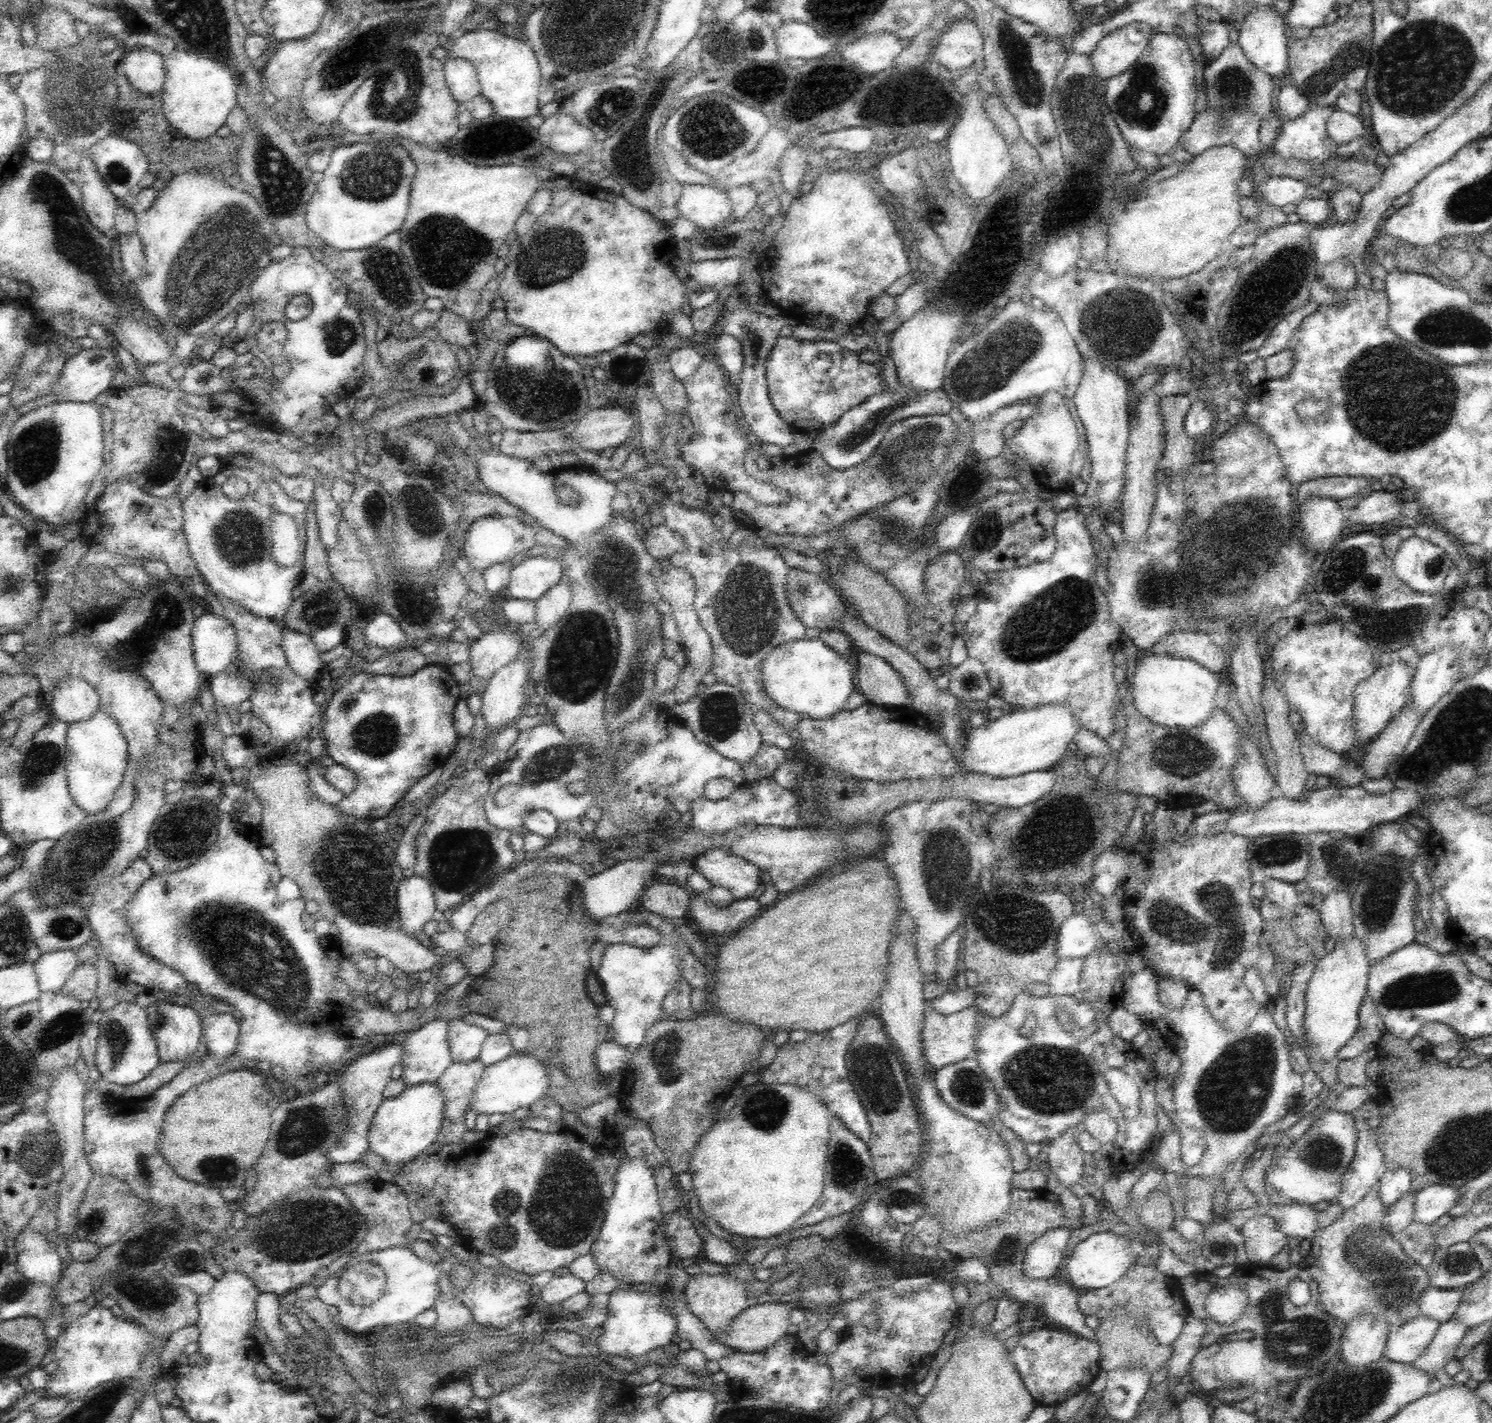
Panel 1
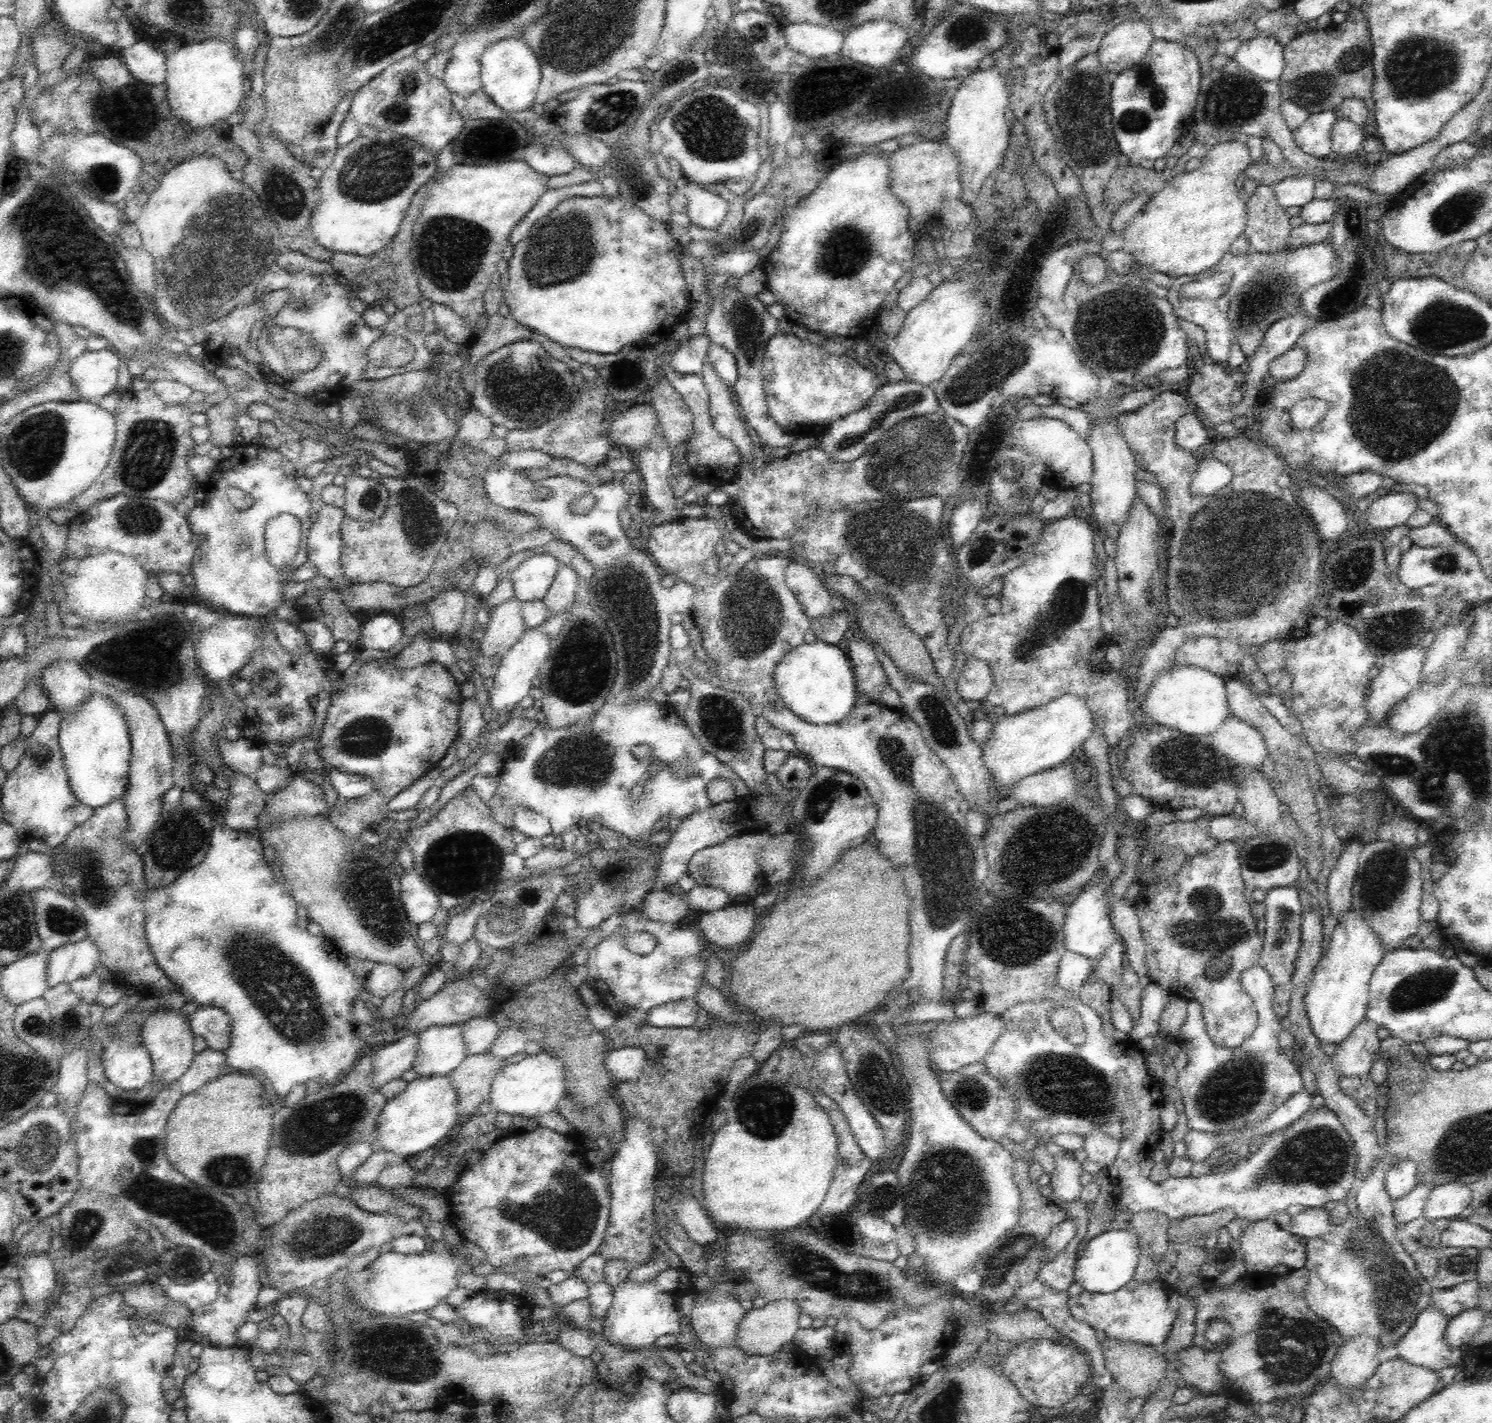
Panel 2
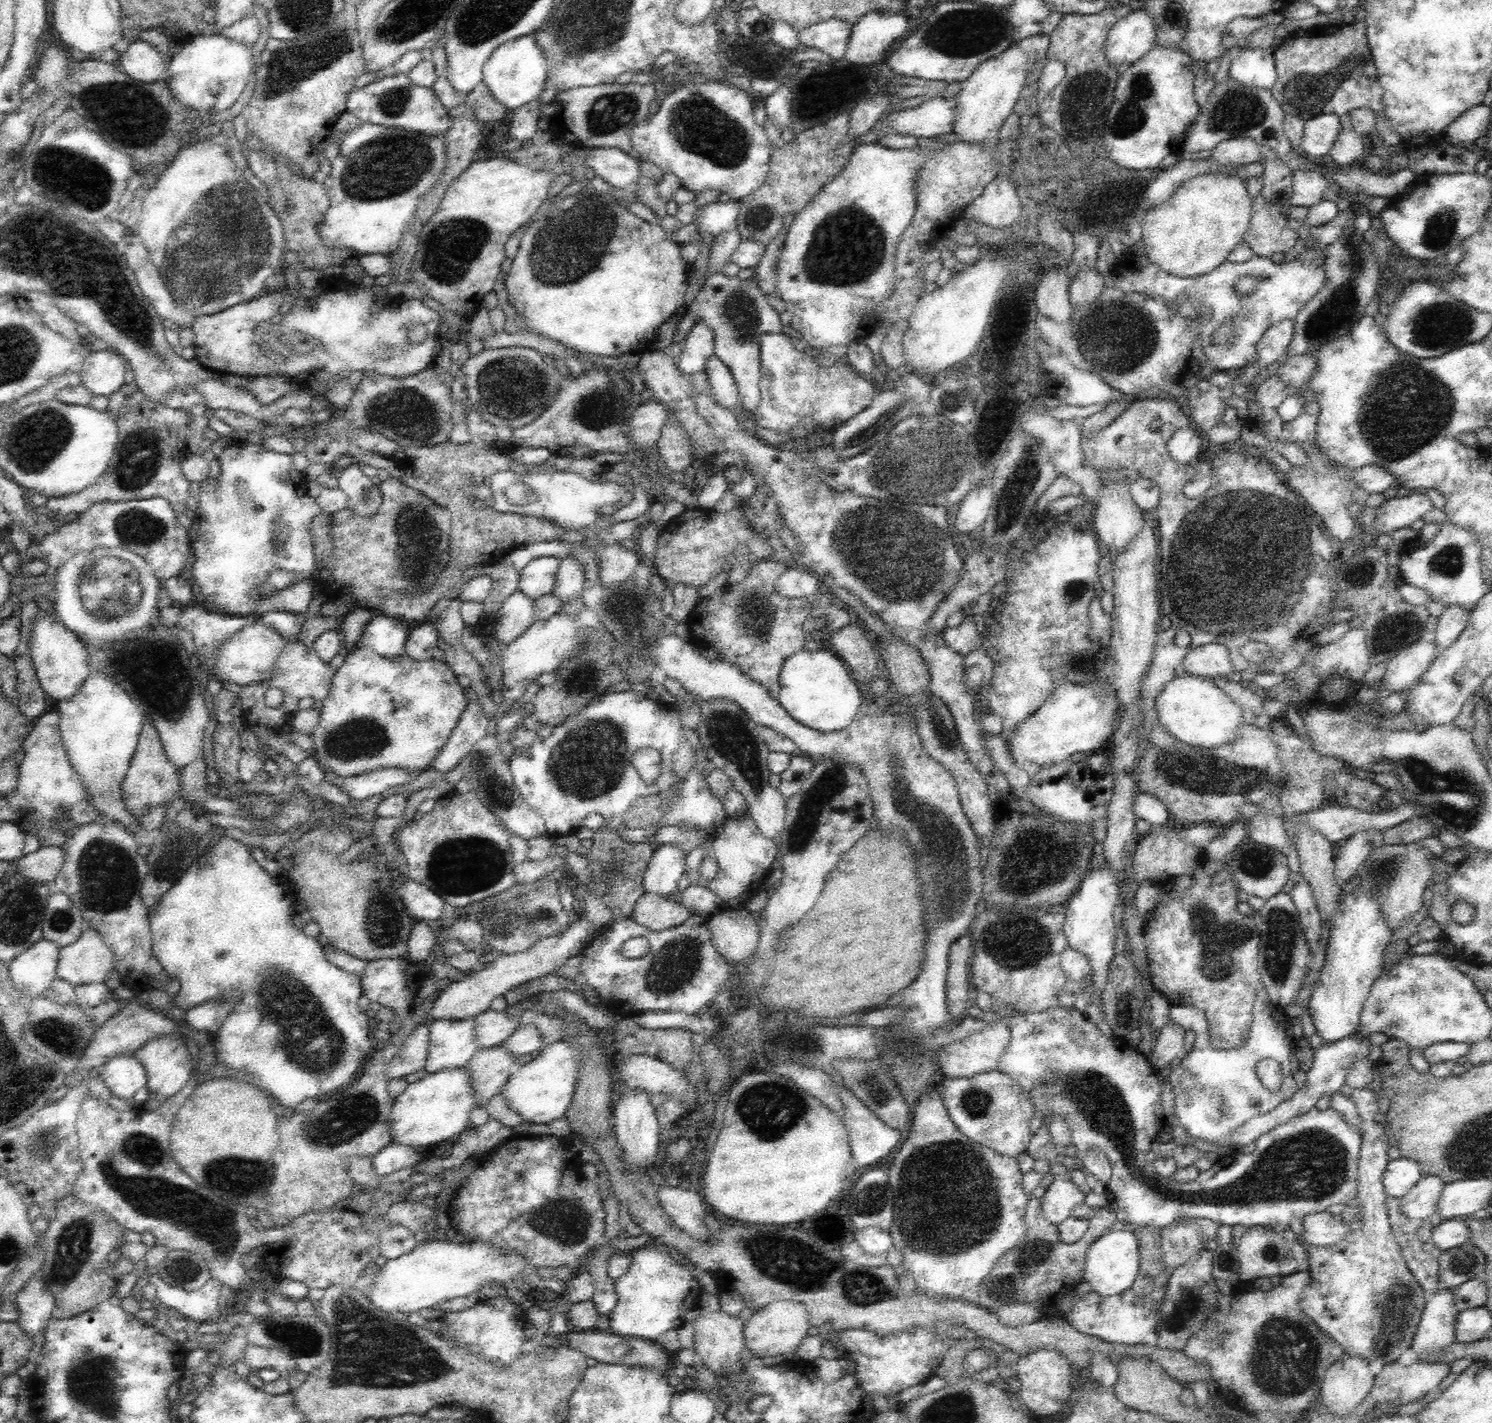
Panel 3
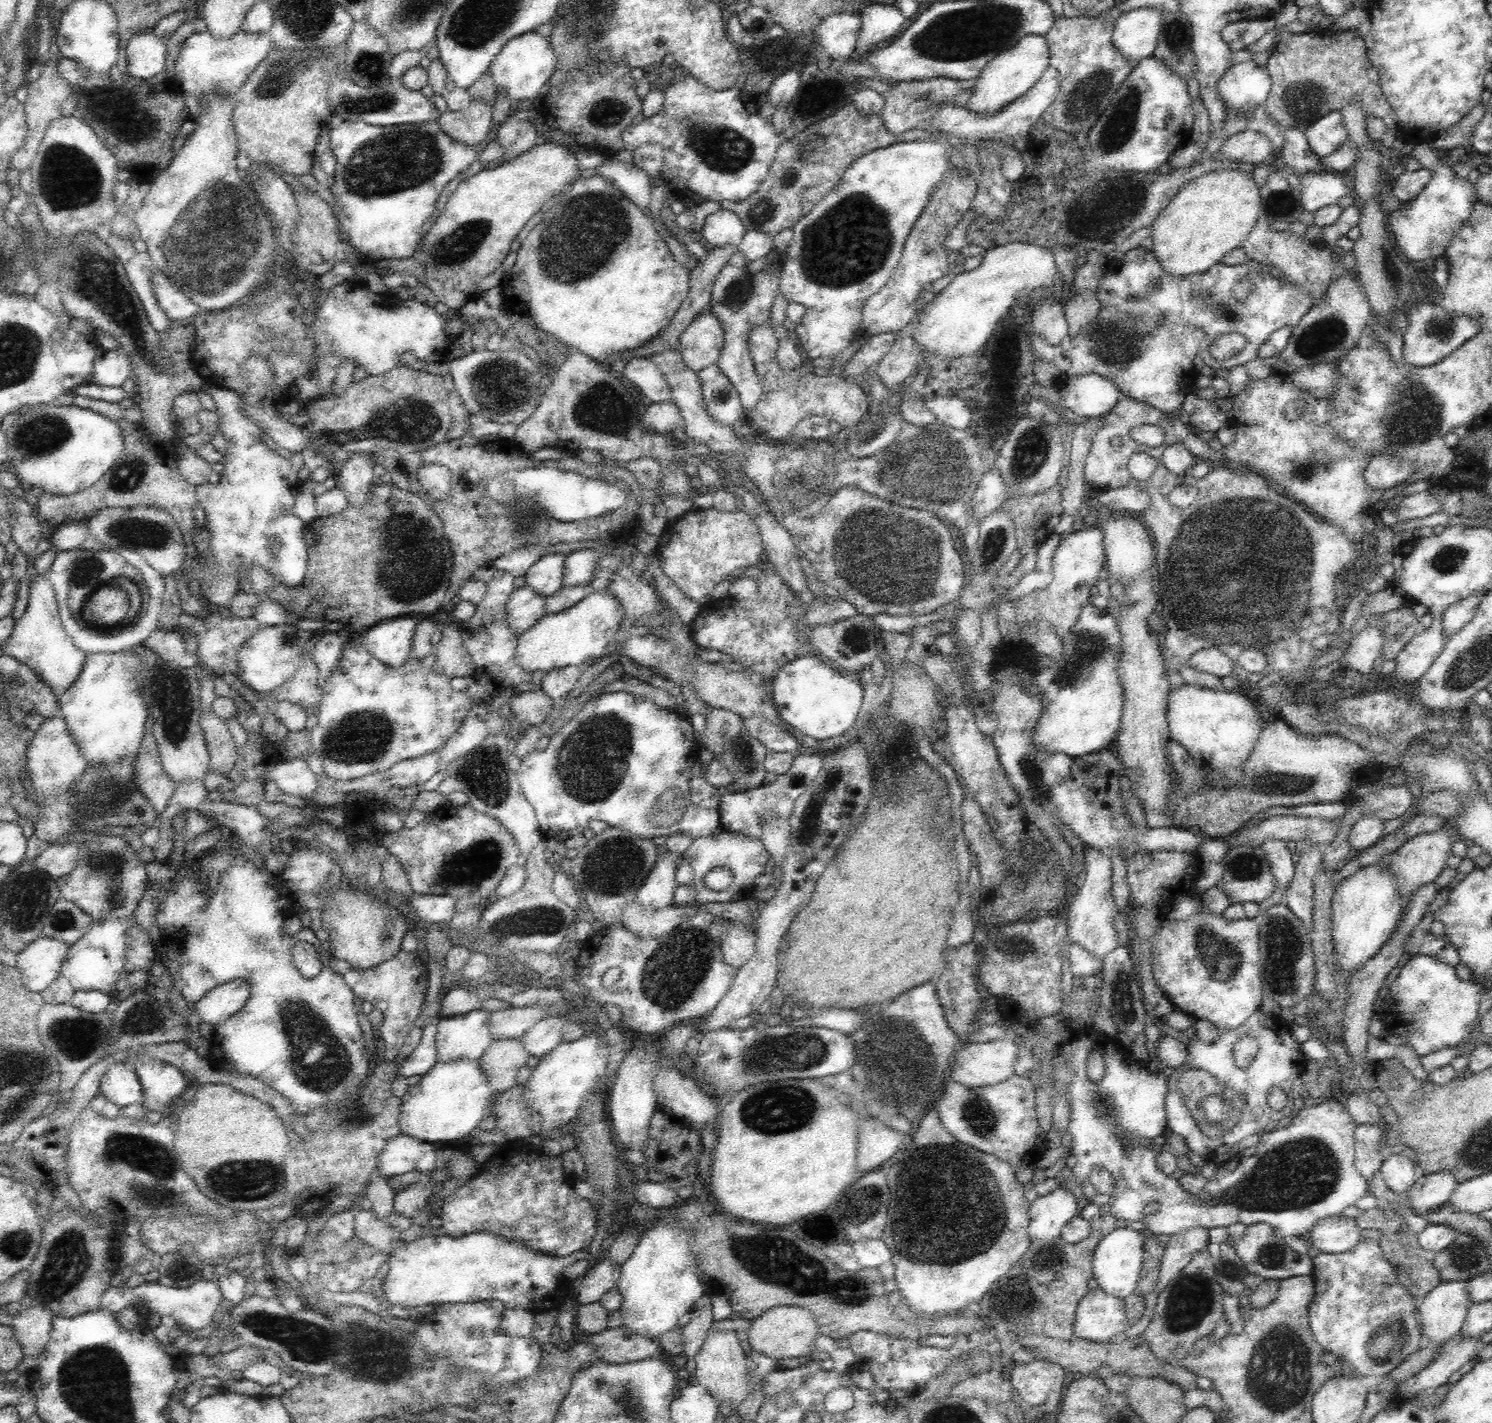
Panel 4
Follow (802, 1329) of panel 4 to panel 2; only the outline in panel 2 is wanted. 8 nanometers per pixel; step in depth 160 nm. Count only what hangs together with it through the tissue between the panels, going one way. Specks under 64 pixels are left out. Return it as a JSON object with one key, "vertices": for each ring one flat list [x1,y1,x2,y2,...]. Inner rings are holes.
{"vertices":[[790,1299,777,1300,766,1304,763,1308,752,1307,740,1320,736,1330,735,1346,746,1355,770,1356,778,1353,781,1348,794,1341,798,1330,800,1307]]}

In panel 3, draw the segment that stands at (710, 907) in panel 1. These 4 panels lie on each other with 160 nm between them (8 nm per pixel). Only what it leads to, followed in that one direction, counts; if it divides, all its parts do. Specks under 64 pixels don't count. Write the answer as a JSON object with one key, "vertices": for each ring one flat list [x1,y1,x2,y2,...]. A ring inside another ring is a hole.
{"vertices":[[745,908,732,909,731,911,716,912,711,914,708,920,708,929,712,933,712,943,717,951,730,965,746,960,755,954,760,938,761,925,756,923,757,915,750,913]]}

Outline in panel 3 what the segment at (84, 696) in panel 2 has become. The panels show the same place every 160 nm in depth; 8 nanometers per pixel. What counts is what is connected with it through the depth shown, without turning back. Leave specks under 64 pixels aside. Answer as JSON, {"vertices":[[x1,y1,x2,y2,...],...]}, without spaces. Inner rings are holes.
{"vertices":[[44,610,40,611,36,624,32,626,29,641,32,663,36,668,39,683,47,696,52,696,59,701,76,694,91,673,88,644,66,628,57,616,48,614]]}

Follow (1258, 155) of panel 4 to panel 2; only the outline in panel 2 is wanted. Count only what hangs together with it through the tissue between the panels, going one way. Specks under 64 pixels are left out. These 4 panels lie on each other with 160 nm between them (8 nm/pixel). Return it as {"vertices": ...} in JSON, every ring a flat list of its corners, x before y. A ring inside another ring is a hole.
{"vertices":[[1236,140,1232,142,1220,142,1220,144,1214,146,1210,152,1204,155,1204,158,1201,159,1200,168,1196,168,1196,170,1192,170,1192,172,1181,170,1180,176,1176,176,1174,180,1170,180,1170,182,1163,187,1164,190,1160,190,1160,194,1151,195,1147,203,1143,206,1143,210,1136,213,1129,220,1121,233,1122,237,1124,237,1123,251,1134,258,1135,267,1148,267,1149,269,1152,269,1153,272,1163,272,1170,277,1186,275,1191,279,1194,275,1202,275,1202,272,1212,268,1212,266,1218,263,1230,251,1230,246,1235,242,1234,240,1236,240,1236,237,1240,236,1245,230,1246,203,1240,199,1237,191,1244,176,1244,172,1246,172,1246,168,1251,166,1253,162,1252,157,1250,157,1250,150,1242,142]]}

